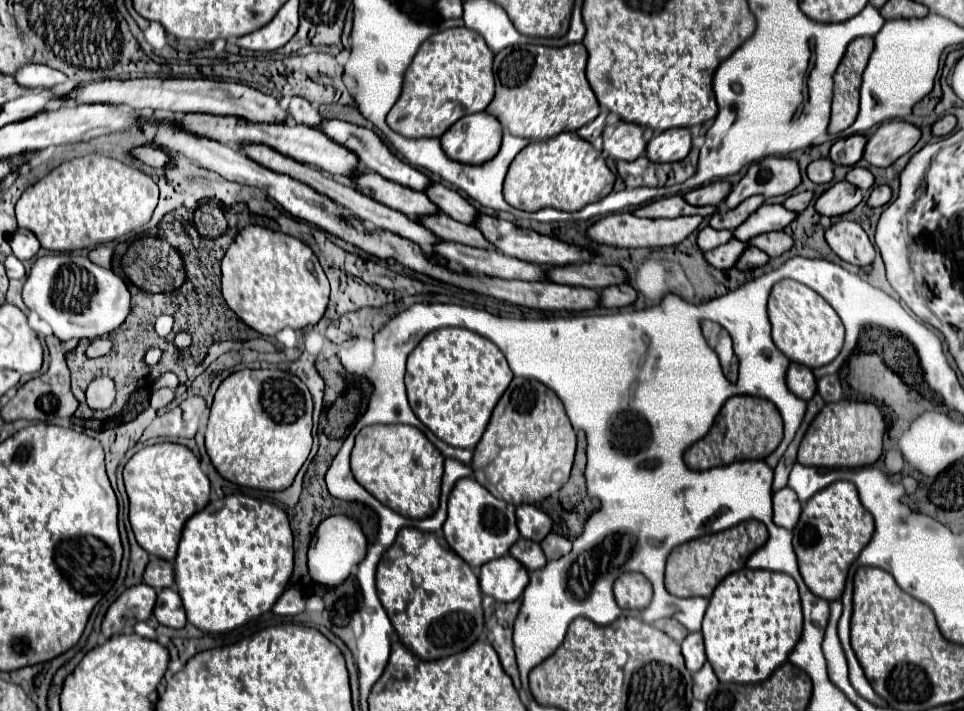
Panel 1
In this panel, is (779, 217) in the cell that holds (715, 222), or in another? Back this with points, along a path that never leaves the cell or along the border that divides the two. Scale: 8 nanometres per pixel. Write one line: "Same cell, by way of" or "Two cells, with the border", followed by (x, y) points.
Two cells, with the border (732, 232), (765, 203)

